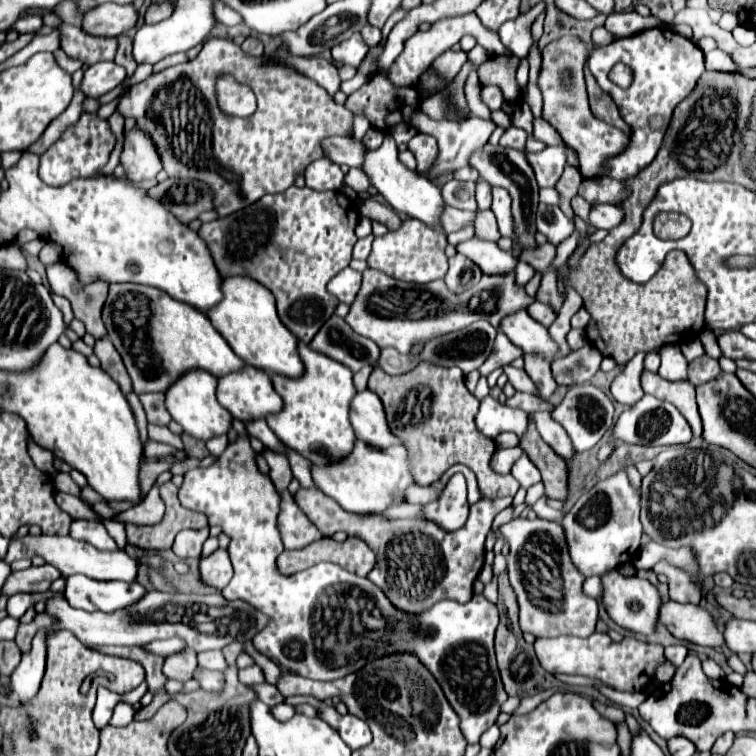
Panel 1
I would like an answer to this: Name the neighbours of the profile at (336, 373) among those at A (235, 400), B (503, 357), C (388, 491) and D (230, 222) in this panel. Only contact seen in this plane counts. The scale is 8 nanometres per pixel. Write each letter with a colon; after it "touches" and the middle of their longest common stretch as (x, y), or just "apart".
A: touches (279, 395)
B: apart
C: touches (338, 459)
D: touches (303, 341)

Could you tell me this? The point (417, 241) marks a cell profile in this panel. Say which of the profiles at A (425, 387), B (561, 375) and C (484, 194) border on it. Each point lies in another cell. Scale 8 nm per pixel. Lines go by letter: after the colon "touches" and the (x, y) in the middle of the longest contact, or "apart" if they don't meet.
A: apart
B: apart
C: apart

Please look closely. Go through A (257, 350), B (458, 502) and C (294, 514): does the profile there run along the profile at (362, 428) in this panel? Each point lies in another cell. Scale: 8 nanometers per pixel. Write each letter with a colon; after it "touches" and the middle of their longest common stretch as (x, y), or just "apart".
A: apart
B: apart
C: apart

